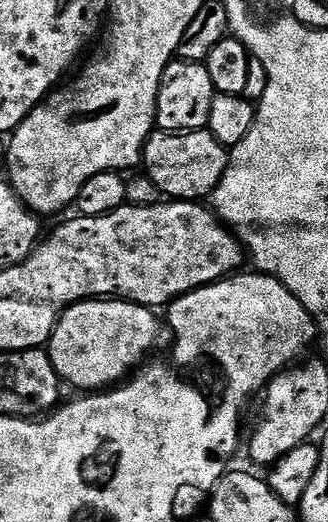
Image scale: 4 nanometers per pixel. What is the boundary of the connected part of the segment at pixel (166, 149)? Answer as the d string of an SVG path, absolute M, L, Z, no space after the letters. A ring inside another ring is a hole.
M208 129L167 133L155 130L146 142L145 174L163 196L174 201L202 201L213 196L230 164L230 151Z

